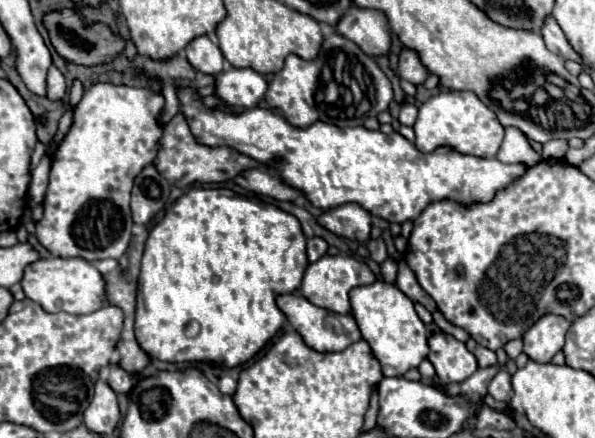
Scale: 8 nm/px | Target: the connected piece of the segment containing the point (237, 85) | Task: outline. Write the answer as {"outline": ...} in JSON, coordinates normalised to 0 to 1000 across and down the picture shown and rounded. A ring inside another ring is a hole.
{"outline":[[[390,155],[363,174],[363,219],[387,247],[420,251],[444,228],[450,187],[424,155]]]}

